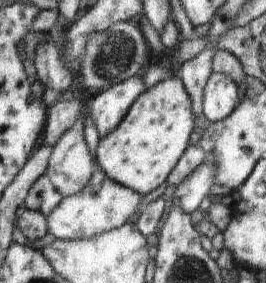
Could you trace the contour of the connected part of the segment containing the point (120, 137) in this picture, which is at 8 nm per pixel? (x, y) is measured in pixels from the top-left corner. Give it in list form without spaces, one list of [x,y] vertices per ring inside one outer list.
[[[177,75],[165,78],[143,92],[121,124],[100,139],[95,154],[99,168],[115,184],[121,184],[142,196],[156,190],[167,181],[190,146],[190,138],[196,128],[191,106],[191,100]]]

